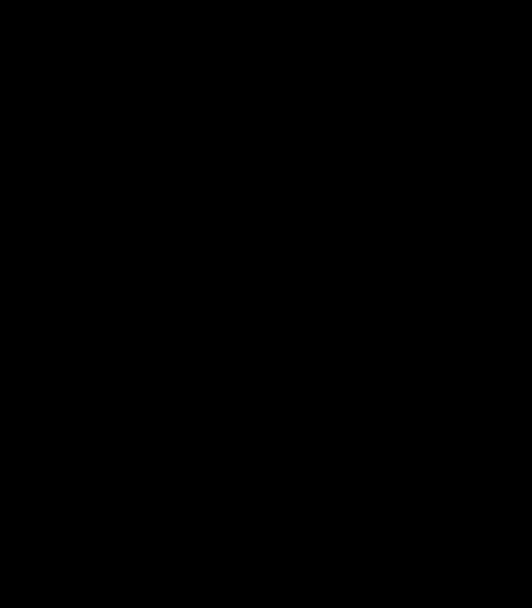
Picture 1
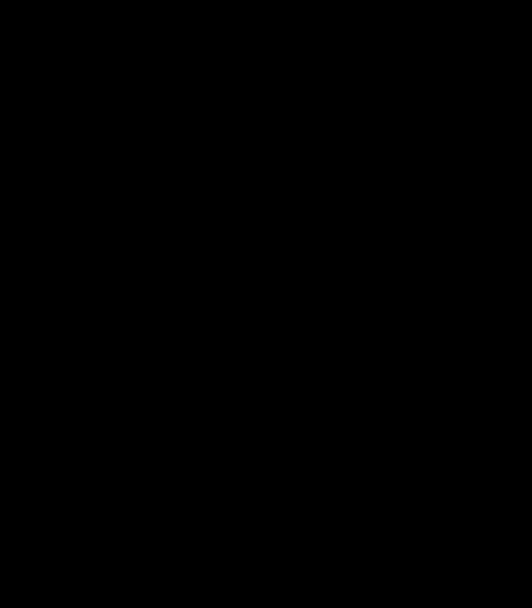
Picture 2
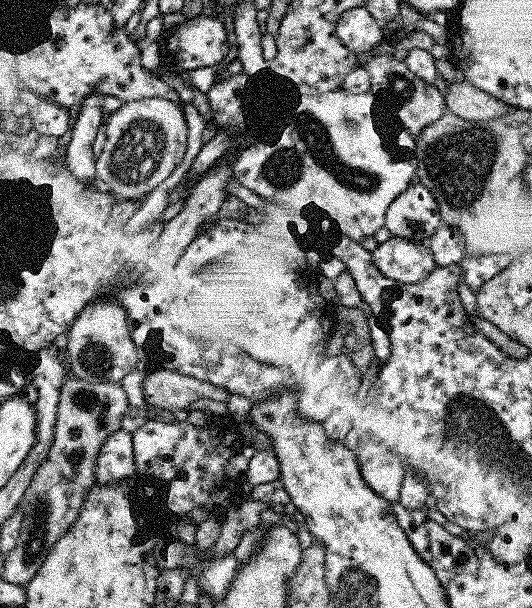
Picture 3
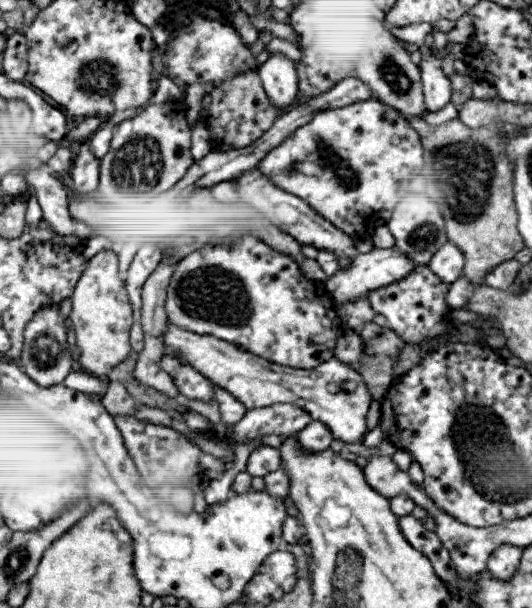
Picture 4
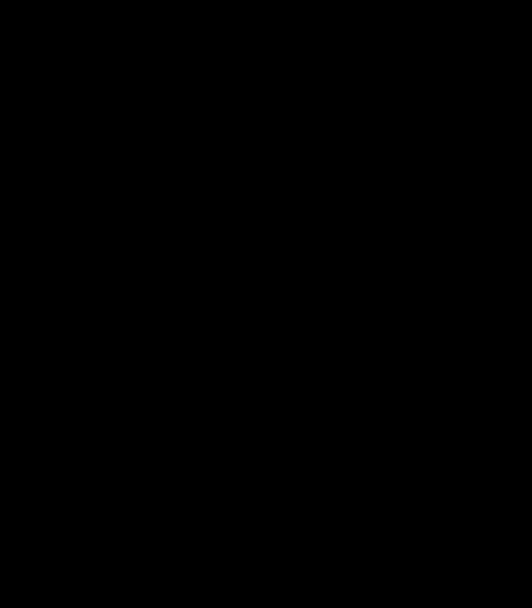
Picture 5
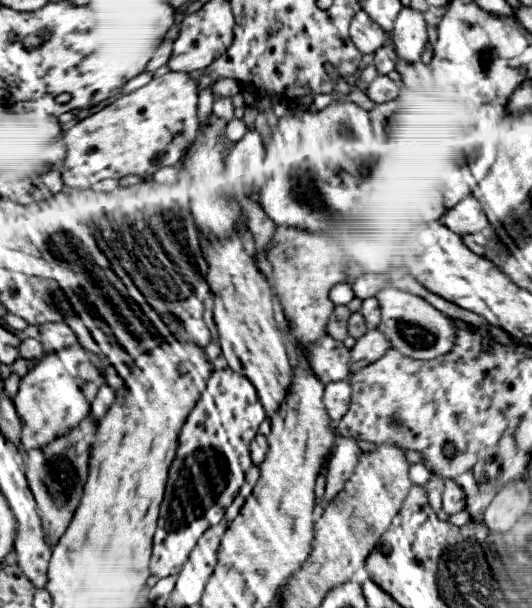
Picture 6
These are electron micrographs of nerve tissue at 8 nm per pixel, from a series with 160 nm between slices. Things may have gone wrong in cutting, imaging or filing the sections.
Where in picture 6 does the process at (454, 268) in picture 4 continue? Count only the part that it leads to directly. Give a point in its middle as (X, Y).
(470, 218)

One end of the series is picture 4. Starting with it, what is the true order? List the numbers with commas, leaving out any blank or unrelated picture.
4, 3, 6

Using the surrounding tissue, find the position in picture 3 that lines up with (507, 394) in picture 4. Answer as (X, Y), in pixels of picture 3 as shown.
(500, 390)

